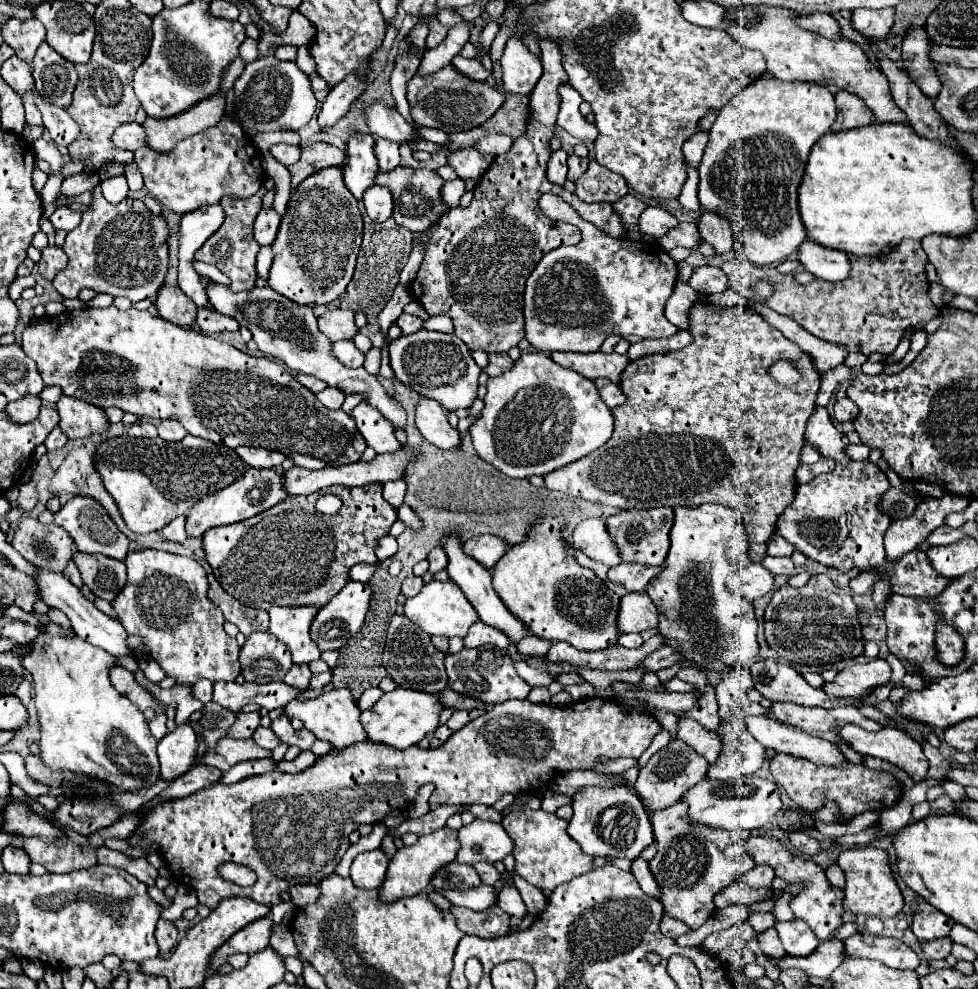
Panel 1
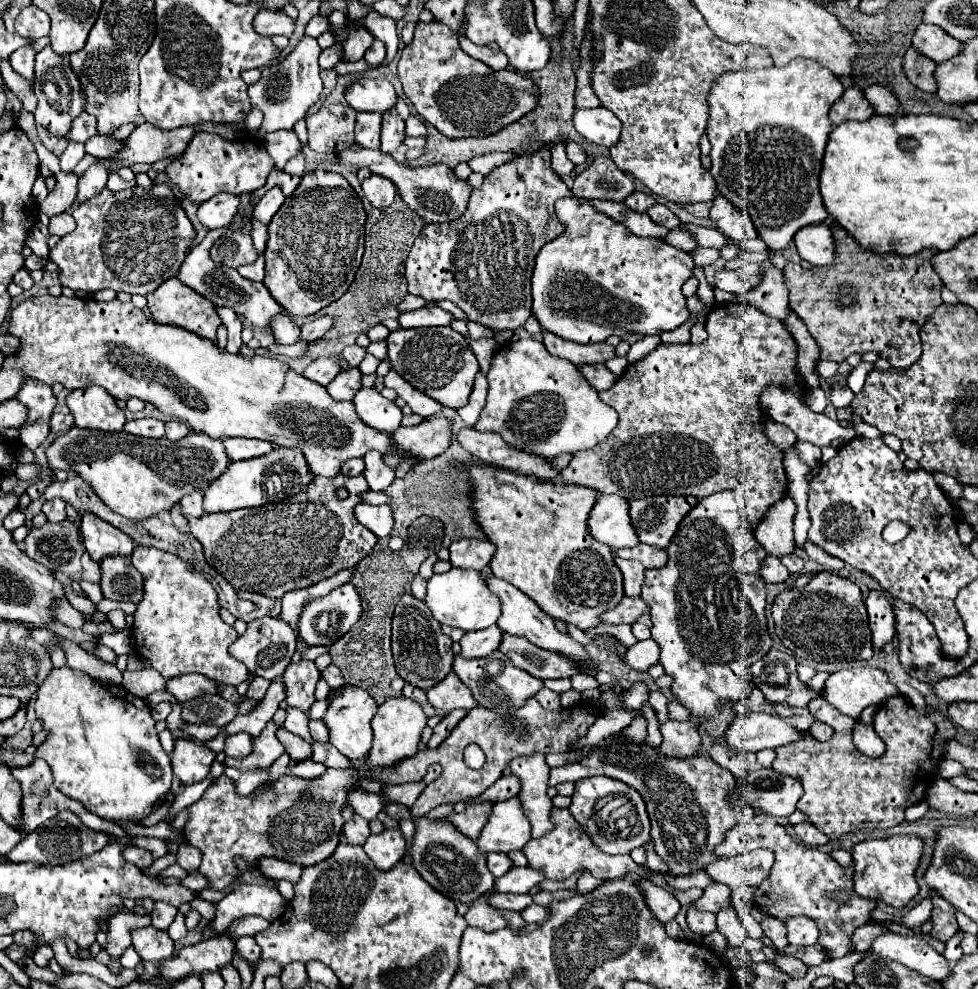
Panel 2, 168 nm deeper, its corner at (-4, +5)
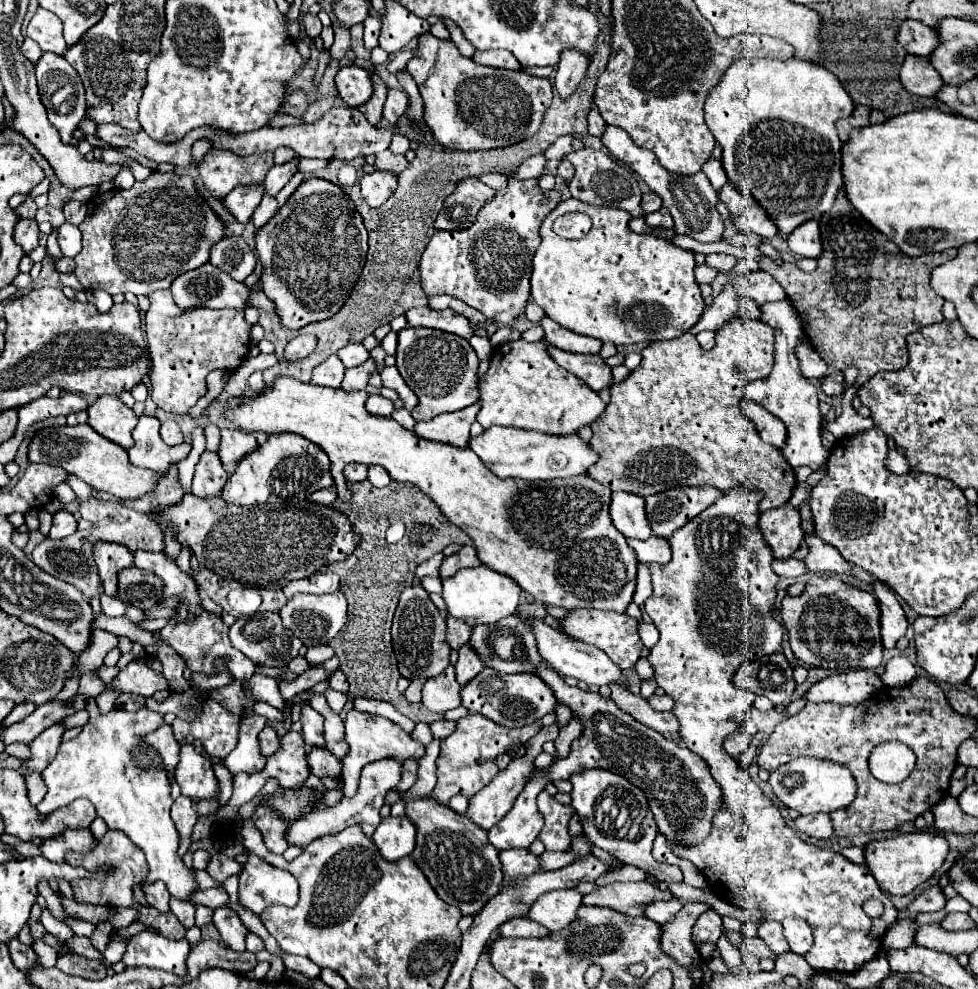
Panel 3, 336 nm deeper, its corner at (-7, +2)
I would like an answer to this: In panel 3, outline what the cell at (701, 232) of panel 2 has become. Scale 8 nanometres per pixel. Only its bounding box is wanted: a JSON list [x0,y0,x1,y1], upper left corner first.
[759,190,943,384]

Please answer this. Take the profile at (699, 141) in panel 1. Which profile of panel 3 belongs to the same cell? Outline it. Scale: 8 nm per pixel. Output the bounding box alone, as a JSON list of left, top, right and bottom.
[702,157,727,191]

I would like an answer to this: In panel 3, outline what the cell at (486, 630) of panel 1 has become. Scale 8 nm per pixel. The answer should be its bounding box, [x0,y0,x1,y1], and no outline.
[455,644,485,686]

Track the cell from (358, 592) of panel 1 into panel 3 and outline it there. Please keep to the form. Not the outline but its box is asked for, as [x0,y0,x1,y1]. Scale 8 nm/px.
[279,590,347,648]

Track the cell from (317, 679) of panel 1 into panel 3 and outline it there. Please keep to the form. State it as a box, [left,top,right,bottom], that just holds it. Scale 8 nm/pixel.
[329,670,347,692]

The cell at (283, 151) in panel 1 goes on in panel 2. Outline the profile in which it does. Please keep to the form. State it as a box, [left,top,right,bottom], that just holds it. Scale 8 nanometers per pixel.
[264,129,300,169]

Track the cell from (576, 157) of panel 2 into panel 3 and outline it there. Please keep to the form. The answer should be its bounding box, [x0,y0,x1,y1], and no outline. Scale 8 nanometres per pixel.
[543,134,583,160]

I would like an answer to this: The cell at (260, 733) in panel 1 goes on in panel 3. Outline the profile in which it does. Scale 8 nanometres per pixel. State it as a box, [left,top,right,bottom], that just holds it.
[307,748,341,776]

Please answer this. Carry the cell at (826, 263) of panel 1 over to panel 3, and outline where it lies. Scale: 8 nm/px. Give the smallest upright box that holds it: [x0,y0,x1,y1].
[787,220,823,258]

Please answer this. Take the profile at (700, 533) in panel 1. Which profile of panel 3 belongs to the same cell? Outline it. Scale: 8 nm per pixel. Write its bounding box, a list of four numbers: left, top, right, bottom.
[645,486,897,972]

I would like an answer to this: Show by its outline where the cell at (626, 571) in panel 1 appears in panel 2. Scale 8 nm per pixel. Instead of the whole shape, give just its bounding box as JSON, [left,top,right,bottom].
[618,543,668,569]

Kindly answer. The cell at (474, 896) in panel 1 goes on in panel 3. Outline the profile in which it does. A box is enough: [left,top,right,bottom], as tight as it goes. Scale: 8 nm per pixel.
[539,852,575,870]

